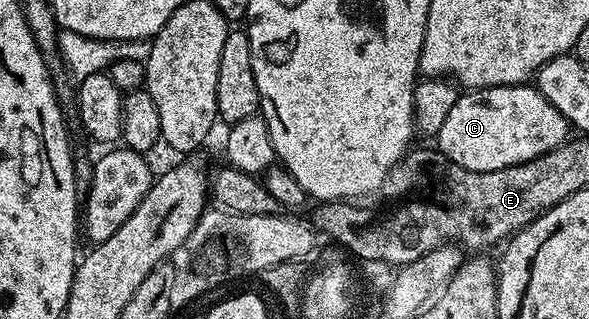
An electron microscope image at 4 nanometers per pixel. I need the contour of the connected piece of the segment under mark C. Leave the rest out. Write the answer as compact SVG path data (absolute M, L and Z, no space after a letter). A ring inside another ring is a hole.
M530 83L510 84L476 88L459 95L441 126L437 148L457 166L465 166L465 170L488 172L529 162L561 146L568 136L566 118L539 93L538 88Z

